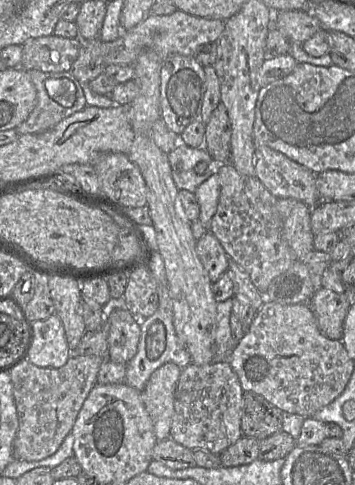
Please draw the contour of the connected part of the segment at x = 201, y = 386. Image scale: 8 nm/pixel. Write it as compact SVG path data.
M215 359L205 365L190 363L181 369L174 391L170 439L188 449L201 449L219 455L242 436L243 392L227 359Z

